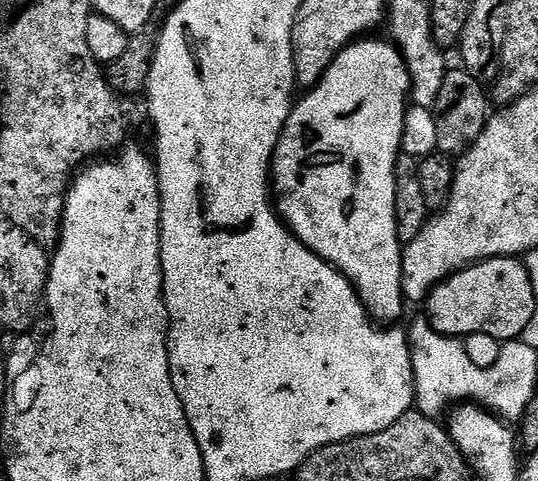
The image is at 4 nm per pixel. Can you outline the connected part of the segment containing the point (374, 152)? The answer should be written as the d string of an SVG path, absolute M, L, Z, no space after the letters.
M356 40L343 49L333 60L331 67L323 74L323 79L316 86L310 87L303 99L291 107L291 114L287 118L285 128L279 137L275 149L275 156L271 160L271 172L277 185L273 190L273 198L277 203L277 213L287 224L287 229L296 234L314 254L321 256L329 265L351 281L364 308L372 319L379 324L395 324L407 308L407 301L403 295L403 246L397 236L397 220L395 219L395 161L401 153L401 136L405 116L409 109L409 95L411 93L411 77L399 47L390 41L367 42L371 40Z

